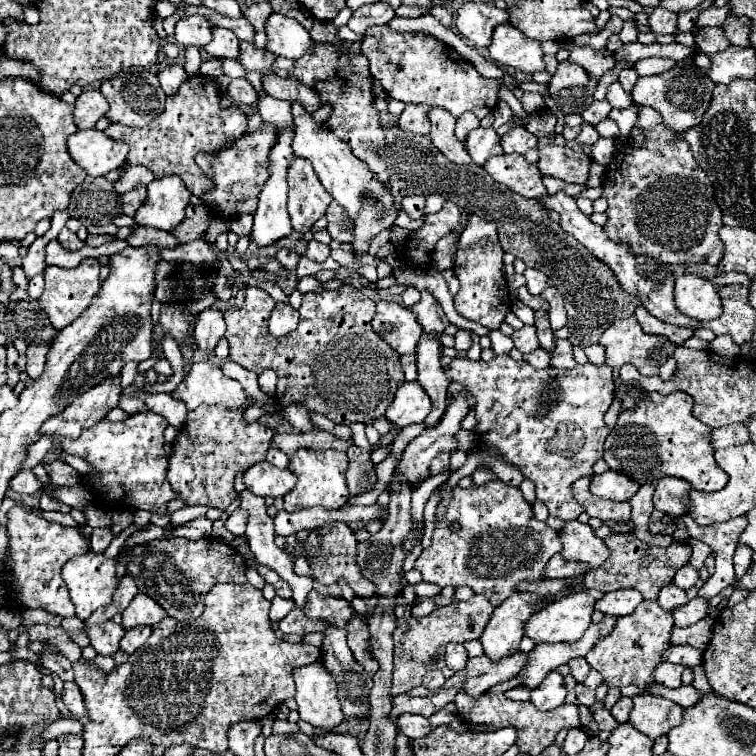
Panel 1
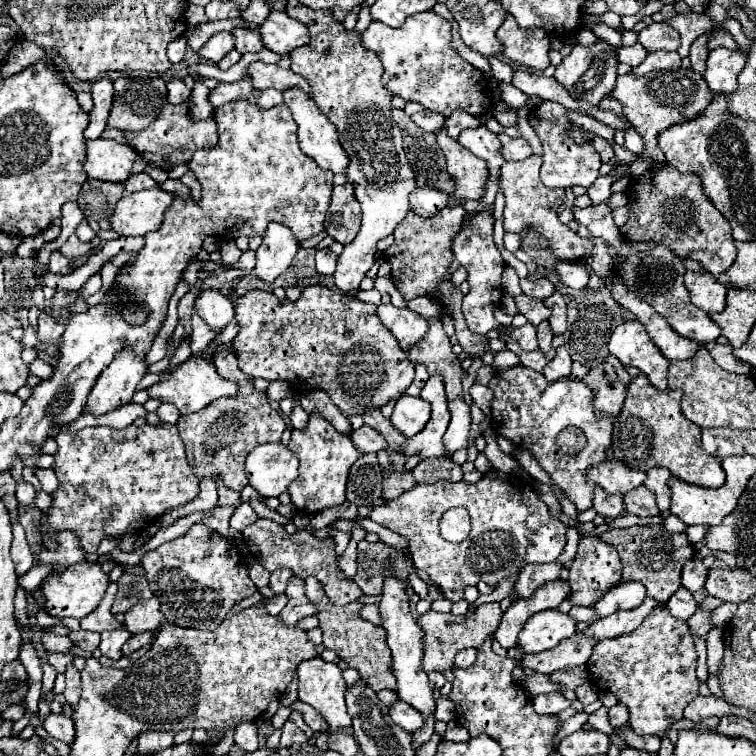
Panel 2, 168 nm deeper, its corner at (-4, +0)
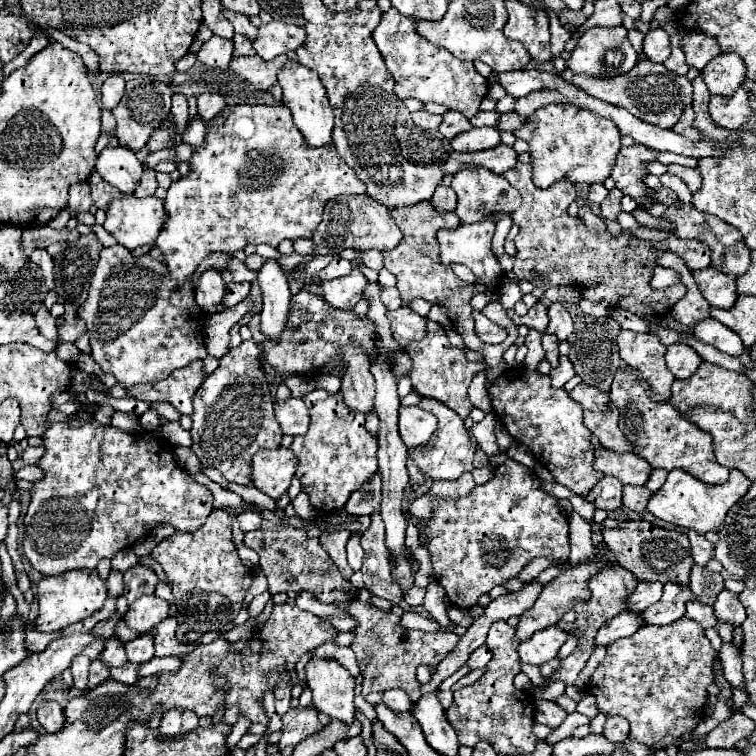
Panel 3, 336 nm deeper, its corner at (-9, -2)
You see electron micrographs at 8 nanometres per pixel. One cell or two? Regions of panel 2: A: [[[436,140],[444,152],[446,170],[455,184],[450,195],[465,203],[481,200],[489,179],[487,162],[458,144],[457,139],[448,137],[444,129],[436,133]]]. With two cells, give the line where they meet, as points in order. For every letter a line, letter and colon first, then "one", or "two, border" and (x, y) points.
A: one

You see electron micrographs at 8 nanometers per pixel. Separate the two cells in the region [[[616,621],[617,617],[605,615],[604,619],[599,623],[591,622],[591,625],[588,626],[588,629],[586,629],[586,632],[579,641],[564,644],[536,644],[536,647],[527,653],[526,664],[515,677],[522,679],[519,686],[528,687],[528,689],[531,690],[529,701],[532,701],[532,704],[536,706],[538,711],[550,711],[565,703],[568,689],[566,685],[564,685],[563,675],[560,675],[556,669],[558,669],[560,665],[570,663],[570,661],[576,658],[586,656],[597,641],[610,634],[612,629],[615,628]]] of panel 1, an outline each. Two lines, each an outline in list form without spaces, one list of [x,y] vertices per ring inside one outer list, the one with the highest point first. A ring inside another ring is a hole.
[[[605,615],[599,623],[591,622],[582,638],[573,643],[536,644],[536,647],[527,653],[523,669],[515,675],[522,679],[519,686],[528,687],[530,690],[540,687],[551,671],[556,671],[560,665],[570,663],[576,658],[586,656],[597,641],[610,634],[616,621],[617,617]]]
[[[551,671],[536,689],[531,690],[529,701],[536,706],[538,711],[550,711],[565,703],[567,687],[564,677],[558,671]]]

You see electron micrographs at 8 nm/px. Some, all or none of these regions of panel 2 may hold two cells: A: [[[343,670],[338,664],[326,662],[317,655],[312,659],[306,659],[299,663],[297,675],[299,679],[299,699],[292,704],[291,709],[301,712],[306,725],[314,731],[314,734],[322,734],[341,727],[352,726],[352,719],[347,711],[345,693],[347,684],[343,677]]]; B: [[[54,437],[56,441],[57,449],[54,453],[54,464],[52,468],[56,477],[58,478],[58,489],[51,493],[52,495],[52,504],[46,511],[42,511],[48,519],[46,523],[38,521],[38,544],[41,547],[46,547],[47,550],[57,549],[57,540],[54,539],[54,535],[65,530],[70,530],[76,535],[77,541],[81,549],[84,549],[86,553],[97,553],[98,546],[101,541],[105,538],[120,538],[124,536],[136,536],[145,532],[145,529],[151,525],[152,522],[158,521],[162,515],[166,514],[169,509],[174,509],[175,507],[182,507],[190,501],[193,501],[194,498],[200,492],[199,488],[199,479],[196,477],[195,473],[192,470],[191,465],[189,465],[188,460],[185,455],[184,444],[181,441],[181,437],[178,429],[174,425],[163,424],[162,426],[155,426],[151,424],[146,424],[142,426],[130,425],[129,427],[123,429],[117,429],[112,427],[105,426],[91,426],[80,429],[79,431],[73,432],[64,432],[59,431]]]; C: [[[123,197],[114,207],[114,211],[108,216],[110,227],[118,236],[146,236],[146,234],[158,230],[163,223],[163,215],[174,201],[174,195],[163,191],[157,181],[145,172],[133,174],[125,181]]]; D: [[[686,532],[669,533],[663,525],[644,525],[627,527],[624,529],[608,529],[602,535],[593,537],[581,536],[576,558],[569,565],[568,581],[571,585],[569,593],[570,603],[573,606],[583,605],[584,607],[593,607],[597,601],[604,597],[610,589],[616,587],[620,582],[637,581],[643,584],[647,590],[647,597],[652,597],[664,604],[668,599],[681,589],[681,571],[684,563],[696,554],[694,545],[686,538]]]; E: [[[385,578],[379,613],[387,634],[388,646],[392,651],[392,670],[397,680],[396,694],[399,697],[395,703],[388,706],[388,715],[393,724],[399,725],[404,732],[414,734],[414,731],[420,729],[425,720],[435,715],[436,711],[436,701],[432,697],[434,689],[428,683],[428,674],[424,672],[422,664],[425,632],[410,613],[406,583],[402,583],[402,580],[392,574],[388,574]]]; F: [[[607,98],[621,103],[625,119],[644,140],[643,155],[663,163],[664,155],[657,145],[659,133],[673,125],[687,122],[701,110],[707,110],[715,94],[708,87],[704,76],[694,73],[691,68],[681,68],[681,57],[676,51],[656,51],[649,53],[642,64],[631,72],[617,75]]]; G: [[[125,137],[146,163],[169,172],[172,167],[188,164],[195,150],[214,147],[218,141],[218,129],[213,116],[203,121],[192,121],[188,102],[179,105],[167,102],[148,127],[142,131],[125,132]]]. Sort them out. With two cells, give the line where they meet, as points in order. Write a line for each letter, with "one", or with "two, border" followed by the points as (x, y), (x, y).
A: two, border (298, 700), (309, 704), (323, 718), (330, 730)
B: one
C: two, border (158, 186), (138, 190), (123, 196)
D: two, border (598, 538), (607, 542), (616, 551), (622, 566), (622, 581)
E: two, border (399, 699), (407, 702), (424, 720)
F: two, border (681, 68), (655, 69), (641, 75), (631, 72)
G: one

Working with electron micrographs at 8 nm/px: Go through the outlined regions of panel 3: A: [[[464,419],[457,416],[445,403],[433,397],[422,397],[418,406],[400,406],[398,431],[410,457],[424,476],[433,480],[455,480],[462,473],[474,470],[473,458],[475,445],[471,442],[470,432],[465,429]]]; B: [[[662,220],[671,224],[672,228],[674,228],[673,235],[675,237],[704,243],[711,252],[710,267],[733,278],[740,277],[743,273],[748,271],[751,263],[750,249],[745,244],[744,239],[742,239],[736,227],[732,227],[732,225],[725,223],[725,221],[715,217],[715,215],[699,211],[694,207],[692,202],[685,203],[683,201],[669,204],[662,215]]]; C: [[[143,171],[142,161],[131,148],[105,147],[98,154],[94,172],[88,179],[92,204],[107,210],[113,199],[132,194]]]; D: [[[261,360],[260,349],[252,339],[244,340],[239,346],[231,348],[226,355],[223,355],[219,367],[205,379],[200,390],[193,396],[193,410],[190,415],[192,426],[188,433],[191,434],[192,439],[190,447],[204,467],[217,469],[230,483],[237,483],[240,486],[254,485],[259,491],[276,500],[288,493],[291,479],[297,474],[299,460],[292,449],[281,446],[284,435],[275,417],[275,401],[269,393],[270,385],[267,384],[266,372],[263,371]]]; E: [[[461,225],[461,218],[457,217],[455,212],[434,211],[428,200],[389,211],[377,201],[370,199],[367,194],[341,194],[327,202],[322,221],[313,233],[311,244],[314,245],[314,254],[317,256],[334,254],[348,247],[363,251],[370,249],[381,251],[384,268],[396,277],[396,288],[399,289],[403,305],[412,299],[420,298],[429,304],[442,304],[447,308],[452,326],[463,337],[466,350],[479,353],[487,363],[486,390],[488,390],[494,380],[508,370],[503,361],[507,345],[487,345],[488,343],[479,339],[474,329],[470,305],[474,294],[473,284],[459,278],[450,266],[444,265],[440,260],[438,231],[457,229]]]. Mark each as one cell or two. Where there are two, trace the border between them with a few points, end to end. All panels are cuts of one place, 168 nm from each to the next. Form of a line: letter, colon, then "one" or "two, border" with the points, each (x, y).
A: two, border (418, 406), (428, 410), (437, 419), (437, 426), (425, 442), (408, 448)
B: one
C: two, border (94, 171), (109, 183), (123, 194)
D: two, border (280, 446), (260, 448), (252, 456), (251, 476), (254, 484)
E: two, border (390, 211), (390, 217), (400, 229), (402, 236), (395, 246), (382, 252)

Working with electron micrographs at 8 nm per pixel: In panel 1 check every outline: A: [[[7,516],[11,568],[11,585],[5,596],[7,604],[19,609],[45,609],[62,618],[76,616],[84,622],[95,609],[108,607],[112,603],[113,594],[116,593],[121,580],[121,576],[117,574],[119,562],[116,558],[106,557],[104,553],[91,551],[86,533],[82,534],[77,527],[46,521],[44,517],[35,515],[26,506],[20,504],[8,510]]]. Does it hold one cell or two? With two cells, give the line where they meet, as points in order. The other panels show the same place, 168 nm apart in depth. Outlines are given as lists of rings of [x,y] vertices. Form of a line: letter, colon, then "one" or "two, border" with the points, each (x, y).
A: two, border (89, 550), (81, 554), (75, 554), (61, 567), (61, 578), (74, 606), (75, 615)

